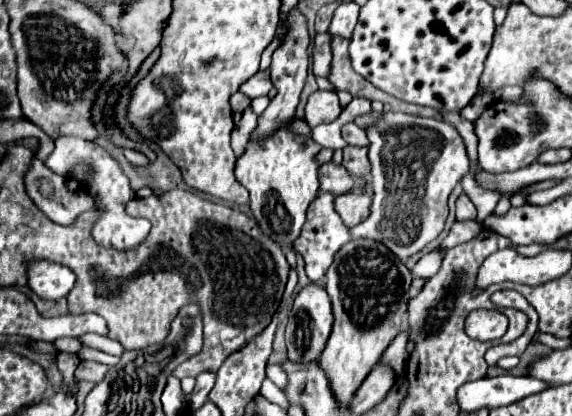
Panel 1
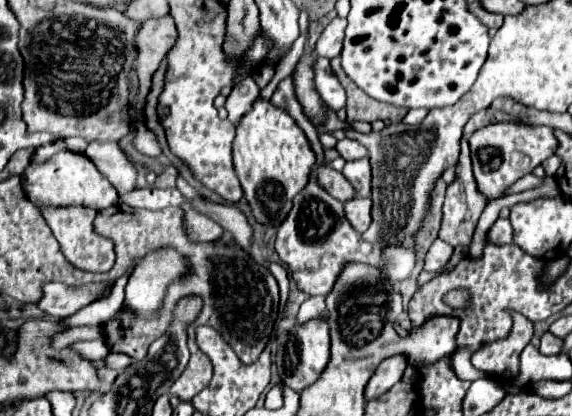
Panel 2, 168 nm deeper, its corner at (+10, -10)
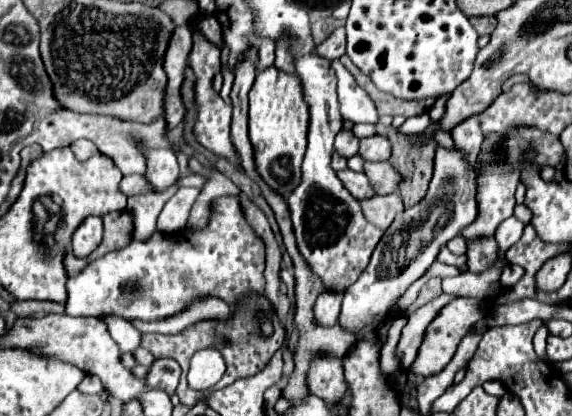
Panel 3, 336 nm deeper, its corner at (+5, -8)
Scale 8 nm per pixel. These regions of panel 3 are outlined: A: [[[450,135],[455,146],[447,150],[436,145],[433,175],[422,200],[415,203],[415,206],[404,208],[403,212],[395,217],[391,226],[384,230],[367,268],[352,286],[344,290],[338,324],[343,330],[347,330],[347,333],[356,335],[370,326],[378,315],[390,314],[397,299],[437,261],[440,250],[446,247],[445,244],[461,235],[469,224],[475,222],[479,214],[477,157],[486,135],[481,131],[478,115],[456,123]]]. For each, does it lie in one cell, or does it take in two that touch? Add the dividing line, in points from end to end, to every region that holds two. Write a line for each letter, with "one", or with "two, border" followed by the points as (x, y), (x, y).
A: two, border (455, 145), (463, 152), (463, 156), (470, 163), (476, 162)

